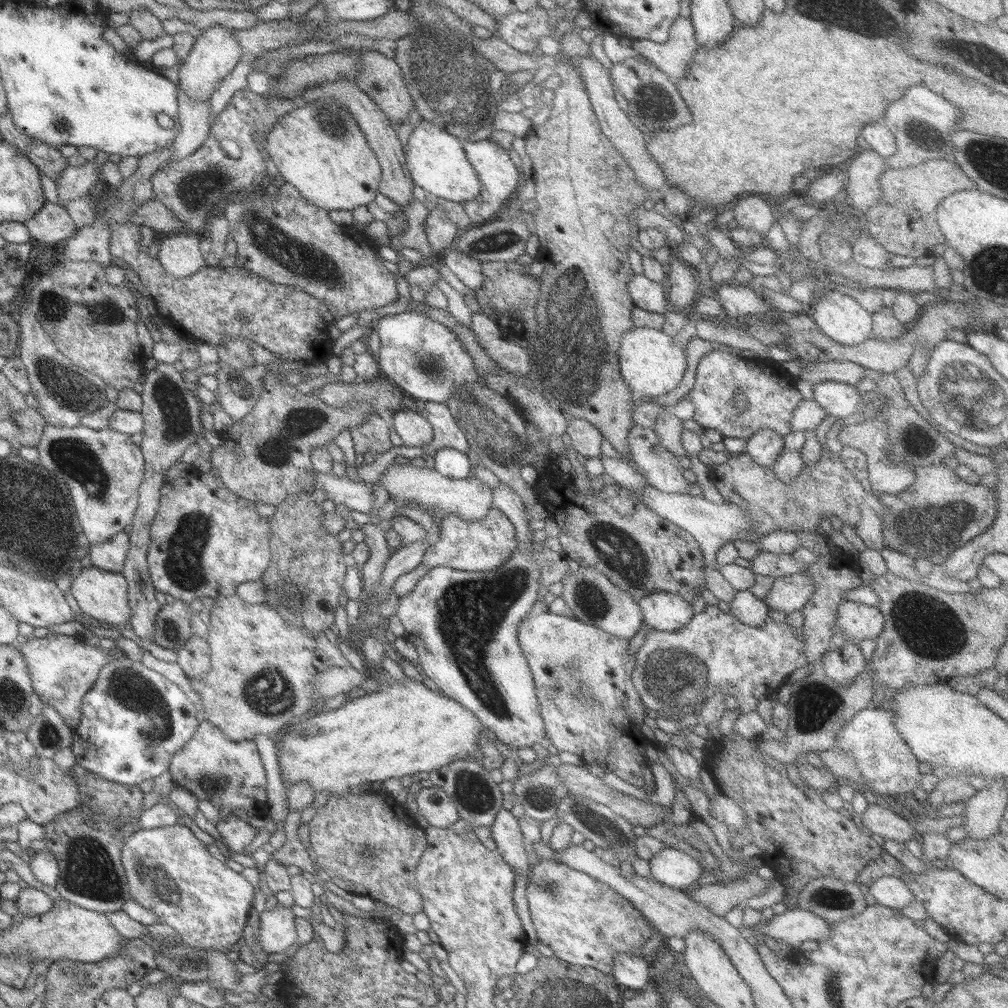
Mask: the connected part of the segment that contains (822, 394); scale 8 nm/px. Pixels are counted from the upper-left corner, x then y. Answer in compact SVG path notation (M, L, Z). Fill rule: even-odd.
M818 382L813 385L814 399L827 414L847 419L865 406L863 396L855 386L839 382Z

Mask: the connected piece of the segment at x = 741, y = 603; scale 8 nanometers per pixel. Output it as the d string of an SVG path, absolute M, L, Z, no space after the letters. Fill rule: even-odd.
M749 590L736 591L735 597L728 604L729 613L736 620L752 628L764 626L771 613L768 605Z

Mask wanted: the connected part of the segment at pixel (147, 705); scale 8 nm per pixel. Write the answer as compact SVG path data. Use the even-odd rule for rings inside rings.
M128 656L112 659L100 670L98 680L84 696L82 716L78 726L73 728L72 753L76 755L76 765L122 786L139 786L144 780L153 780L169 770L172 756L192 738L198 728L200 709L191 702L180 686L165 679L162 674L150 670Z

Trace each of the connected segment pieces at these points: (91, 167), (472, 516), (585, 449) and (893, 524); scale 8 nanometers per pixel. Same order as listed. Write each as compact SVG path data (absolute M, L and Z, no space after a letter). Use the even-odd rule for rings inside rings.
M94 160L81 165L67 165L56 182L57 205L65 207L68 202L83 198L99 181Z
M391 462L383 473L378 484L384 487L389 498L394 500L398 508L397 514L400 514L400 508L403 508L407 502L417 502L431 517L433 514L442 514L442 516L453 514L462 520L476 522L487 516L488 511L493 507L493 489L484 486L480 480L470 475L460 480L450 479L427 467L394 462Z
M570 416L567 418L566 434L570 436L571 447L579 454L581 459L600 457L600 444L603 440L602 433L587 420Z
M934 463L928 466L914 466L916 478L898 495L880 494L880 503L885 508L882 521L882 538L885 551L894 550L909 556L914 561L925 558L938 566L944 562L950 551L970 542L982 534L994 522L997 513L996 492L980 483L972 484L961 479L952 466L945 463Z

